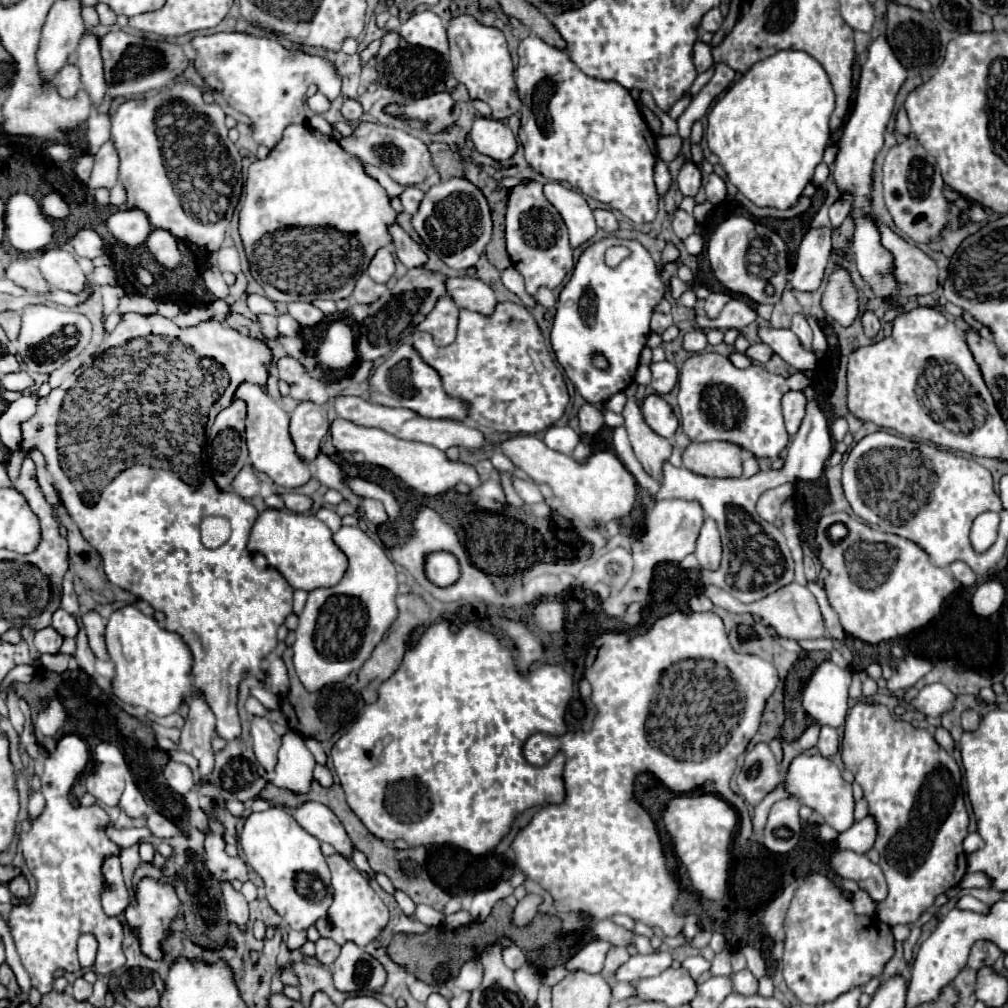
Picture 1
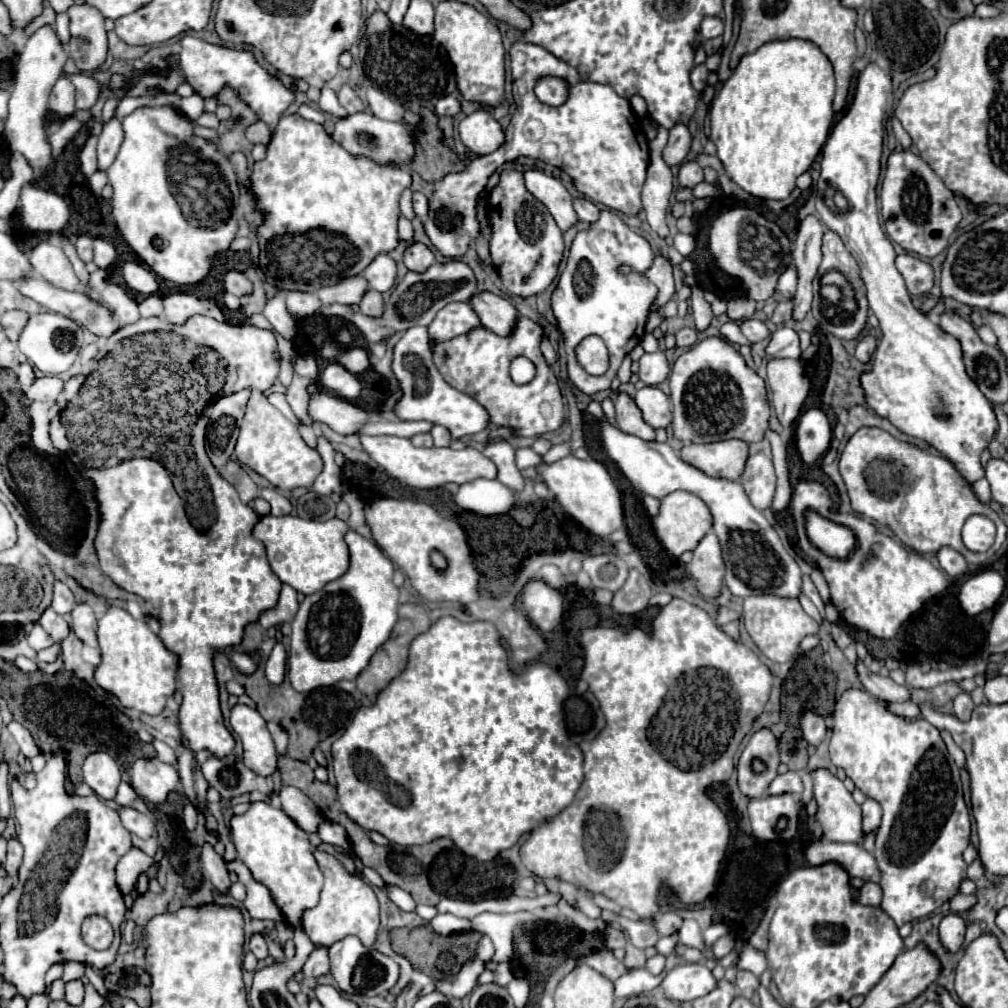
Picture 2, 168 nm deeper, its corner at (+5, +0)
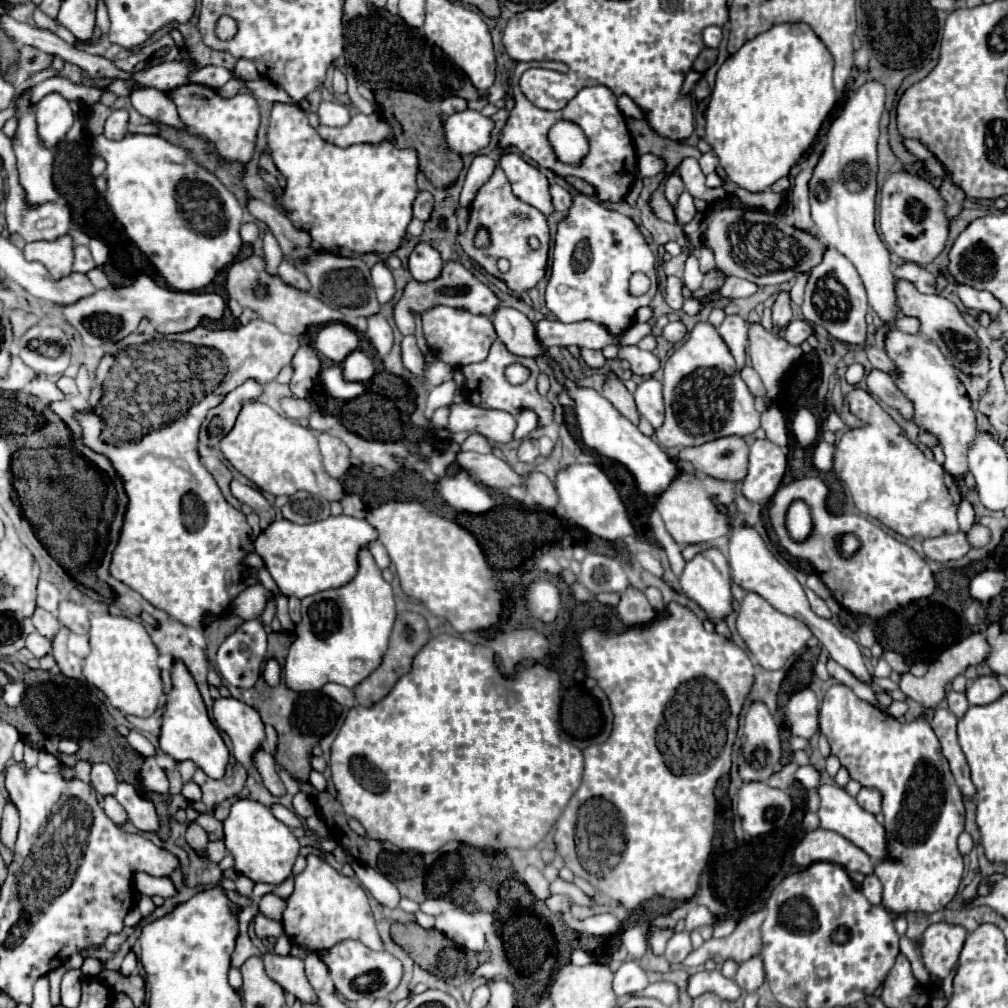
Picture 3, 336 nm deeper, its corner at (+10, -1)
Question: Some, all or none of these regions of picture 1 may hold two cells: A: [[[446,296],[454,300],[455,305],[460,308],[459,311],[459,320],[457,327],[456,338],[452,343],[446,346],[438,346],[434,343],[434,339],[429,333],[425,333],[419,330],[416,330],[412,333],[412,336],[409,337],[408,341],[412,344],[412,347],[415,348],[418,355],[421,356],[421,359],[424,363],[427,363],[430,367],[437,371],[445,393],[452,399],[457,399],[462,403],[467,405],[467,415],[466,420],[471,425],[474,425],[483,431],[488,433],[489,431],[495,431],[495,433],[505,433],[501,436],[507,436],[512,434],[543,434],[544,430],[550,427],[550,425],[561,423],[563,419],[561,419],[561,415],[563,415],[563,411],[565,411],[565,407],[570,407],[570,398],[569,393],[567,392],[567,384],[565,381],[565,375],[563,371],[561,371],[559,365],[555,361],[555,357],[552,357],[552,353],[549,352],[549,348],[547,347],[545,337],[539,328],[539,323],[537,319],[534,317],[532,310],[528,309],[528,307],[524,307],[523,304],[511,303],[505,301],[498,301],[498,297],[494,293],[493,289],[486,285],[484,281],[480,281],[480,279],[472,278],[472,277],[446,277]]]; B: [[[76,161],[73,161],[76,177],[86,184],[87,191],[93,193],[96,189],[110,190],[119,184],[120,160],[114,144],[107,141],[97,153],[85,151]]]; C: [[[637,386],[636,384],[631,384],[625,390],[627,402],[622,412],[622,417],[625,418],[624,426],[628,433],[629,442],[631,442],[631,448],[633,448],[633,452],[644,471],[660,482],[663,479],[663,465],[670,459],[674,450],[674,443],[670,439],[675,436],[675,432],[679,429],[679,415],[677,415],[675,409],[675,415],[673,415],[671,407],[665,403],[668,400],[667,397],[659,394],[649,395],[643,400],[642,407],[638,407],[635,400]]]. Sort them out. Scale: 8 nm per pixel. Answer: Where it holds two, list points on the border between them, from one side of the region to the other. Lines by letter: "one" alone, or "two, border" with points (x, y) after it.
A: two, border (498, 301), (494, 305), (493, 310), (488, 314), (464, 307), (460, 308)
B: two, border (94, 154), (93, 166), (85, 183)
C: two, border (640, 407), (644, 421), (658, 434), (669, 439)

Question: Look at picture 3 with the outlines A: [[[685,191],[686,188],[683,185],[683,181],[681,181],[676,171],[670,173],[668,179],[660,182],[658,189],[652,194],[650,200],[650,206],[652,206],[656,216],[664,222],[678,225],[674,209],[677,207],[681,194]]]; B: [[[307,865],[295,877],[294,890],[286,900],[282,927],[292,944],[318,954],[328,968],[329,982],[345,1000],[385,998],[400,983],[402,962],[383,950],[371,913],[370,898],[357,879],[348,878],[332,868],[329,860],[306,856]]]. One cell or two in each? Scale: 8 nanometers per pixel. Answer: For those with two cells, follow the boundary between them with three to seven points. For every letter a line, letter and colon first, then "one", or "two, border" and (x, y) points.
A: two, border (665, 180), (663, 195), (673, 209)
B: two, border (375, 950), (356, 939), (350, 938), (342, 939), (328, 948), (321, 948), (315, 952)

